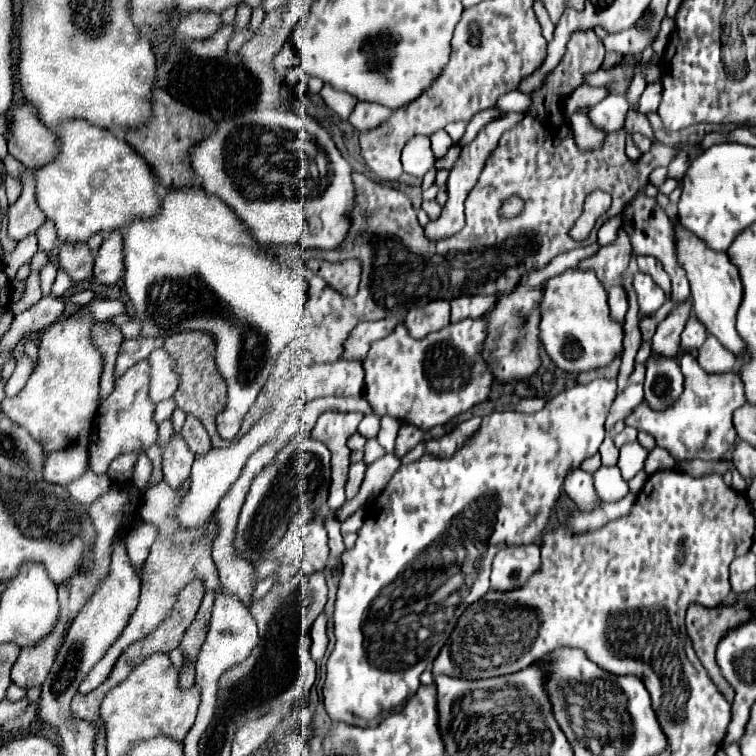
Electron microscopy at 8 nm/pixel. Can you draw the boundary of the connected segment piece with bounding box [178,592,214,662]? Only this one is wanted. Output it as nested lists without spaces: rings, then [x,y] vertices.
[[[206,592],[202,598],[202,606],[194,618],[194,622],[190,624],[190,628],[186,630],[182,642],[180,642],[180,650],[184,654],[186,662],[194,662],[204,640],[208,634],[208,624],[210,624],[210,614],[212,614],[212,604],[214,604],[214,592]]]

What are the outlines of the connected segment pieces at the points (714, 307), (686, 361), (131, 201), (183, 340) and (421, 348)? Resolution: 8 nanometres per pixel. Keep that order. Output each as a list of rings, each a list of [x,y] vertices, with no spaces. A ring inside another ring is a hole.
[[[688,230],[676,232],[676,254],[680,264],[688,272],[694,310],[698,320],[708,328],[708,334],[716,336],[724,344],[724,348],[728,348],[734,356],[744,354],[746,344],[736,332],[736,312],[742,300],[742,280],[740,280],[738,268],[730,262],[728,254],[710,250],[702,240],[698,240]]]
[[[688,352],[680,356],[680,368],[684,372],[684,392],[680,394],[680,400],[672,404],[672,408],[666,408],[664,412],[656,412],[648,408],[646,402],[642,402],[624,422],[636,430],[644,430],[652,434],[656,438],[656,444],[666,448],[670,456],[678,462],[694,460],[694,458],[720,460],[730,450],[730,446],[734,448],[738,438],[732,424],[732,414],[734,410],[746,404],[744,384],[740,380],[740,374],[736,372],[736,396],[734,396],[734,372],[708,374],[700,368],[698,360]]]
[[[66,120],[54,132],[60,138],[60,154],[54,162],[36,170],[36,198],[46,218],[56,224],[60,242],[86,242],[98,232],[108,234],[112,230],[122,230],[134,220],[160,214],[162,198],[156,188],[156,174],[124,138],[116,138],[108,130],[88,124],[88,120]]]
[[[180,332],[180,334],[174,334],[170,338],[166,338],[164,342],[164,350],[172,356],[172,360],[176,362],[176,372],[180,376],[180,384],[178,384],[178,390],[176,390],[176,402],[178,406],[188,414],[194,414],[198,420],[202,420],[204,428],[208,430],[210,434],[210,440],[212,440],[212,448],[226,448],[228,444],[234,444],[232,442],[226,442],[218,436],[216,432],[216,416],[218,412],[224,410],[226,402],[228,402],[228,388],[224,378],[218,374],[216,370],[216,364],[214,364],[214,352],[216,344],[212,340],[210,334],[206,332]]]
[[[460,320],[456,324],[448,324],[446,328],[428,334],[422,340],[412,338],[404,324],[398,324],[392,334],[384,340],[376,340],[368,350],[368,356],[362,364],[364,368],[364,398],[370,402],[374,414],[392,416],[402,422],[416,424],[422,430],[430,430],[432,426],[444,426],[454,416],[468,412],[472,406],[484,402],[490,396],[492,386],[492,370],[482,360],[482,344],[486,336],[486,324],[482,320]]]

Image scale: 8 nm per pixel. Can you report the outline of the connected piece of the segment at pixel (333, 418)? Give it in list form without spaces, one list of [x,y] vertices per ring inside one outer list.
[[[324,412],[314,430],[312,436],[318,438],[328,446],[332,452],[332,484],[328,488],[328,502],[326,506],[330,510],[340,508],[346,500],[344,486],[348,478],[348,466],[350,466],[350,448],[348,448],[348,436],[352,436],[362,422],[364,414],[360,412]]]

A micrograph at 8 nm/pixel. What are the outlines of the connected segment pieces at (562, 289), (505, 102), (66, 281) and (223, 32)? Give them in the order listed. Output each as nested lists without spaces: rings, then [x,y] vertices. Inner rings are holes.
[[[566,270],[544,282],[546,294],[542,300],[542,322],[540,338],[558,368],[564,372],[584,372],[592,368],[608,366],[612,360],[622,356],[624,330],[622,324],[612,320],[608,308],[608,294],[588,270]]]
[[[516,90],[516,92],[510,92],[510,94],[506,94],[502,100],[498,100],[498,108],[500,110],[518,110],[518,112],[524,112],[524,110],[528,110],[528,106],[532,104],[532,94],[524,94],[524,92],[520,92],[520,90]]]
[[[60,268],[58,276],[56,276],[56,282],[54,282],[54,286],[52,286],[52,294],[54,294],[54,296],[62,296],[70,286],[72,286],[70,276]]]
[[[222,26],[214,36],[192,42],[188,50],[198,58],[220,58],[226,54],[226,46],[228,46],[228,40],[232,38],[232,32],[234,32],[232,26]]]

